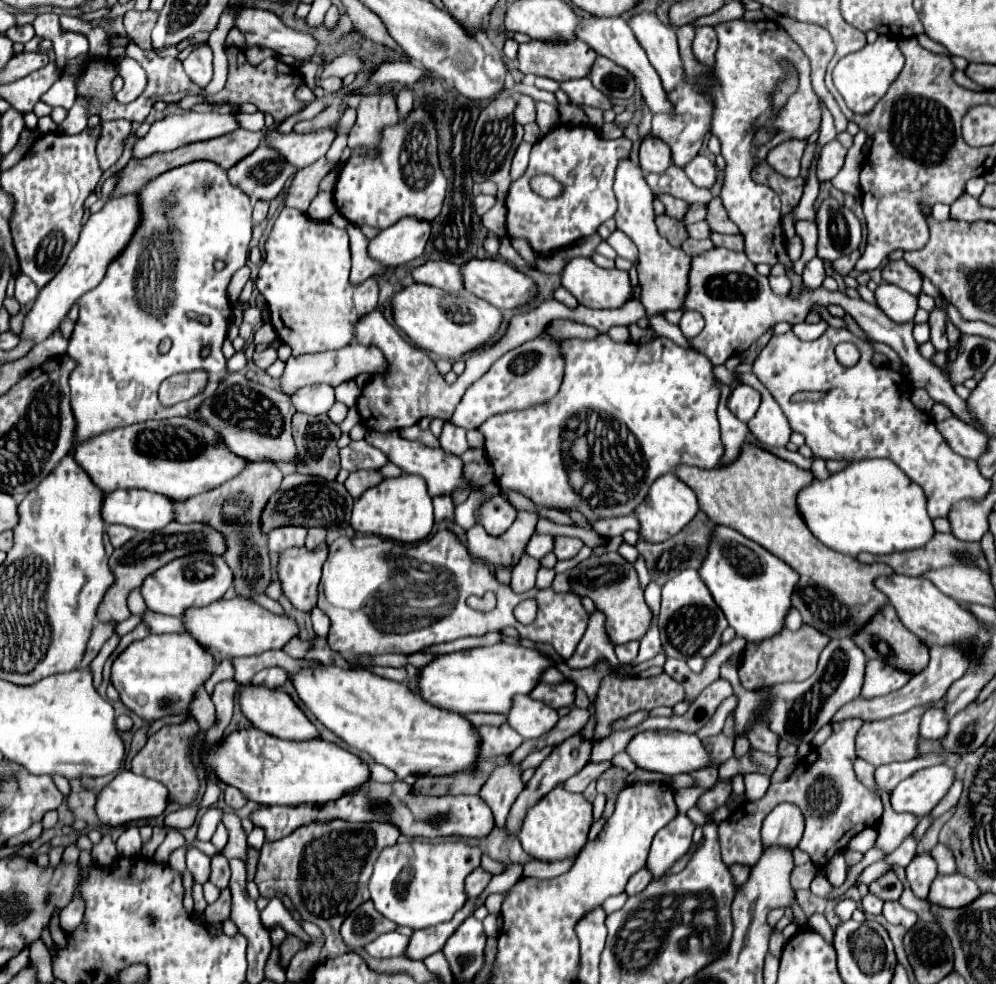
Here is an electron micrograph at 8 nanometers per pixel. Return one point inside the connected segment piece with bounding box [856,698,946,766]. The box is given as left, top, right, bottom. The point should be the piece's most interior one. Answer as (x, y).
(879, 742)

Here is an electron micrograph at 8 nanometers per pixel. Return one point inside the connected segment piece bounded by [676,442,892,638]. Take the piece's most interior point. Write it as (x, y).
(756, 494)

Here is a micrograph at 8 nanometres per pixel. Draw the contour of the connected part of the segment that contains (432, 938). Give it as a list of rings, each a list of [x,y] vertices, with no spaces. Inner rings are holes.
[[[468,900],[468,906],[464,906],[464,910],[460,910],[460,914],[456,914],[452,920],[440,926],[414,930],[404,956],[410,960],[424,960],[434,952],[440,952],[444,948],[444,942],[450,938],[450,934],[472,914],[472,910],[474,910],[474,900]]]

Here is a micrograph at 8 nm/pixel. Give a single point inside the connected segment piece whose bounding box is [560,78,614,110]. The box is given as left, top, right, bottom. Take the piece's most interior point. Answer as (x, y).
(580, 92)

